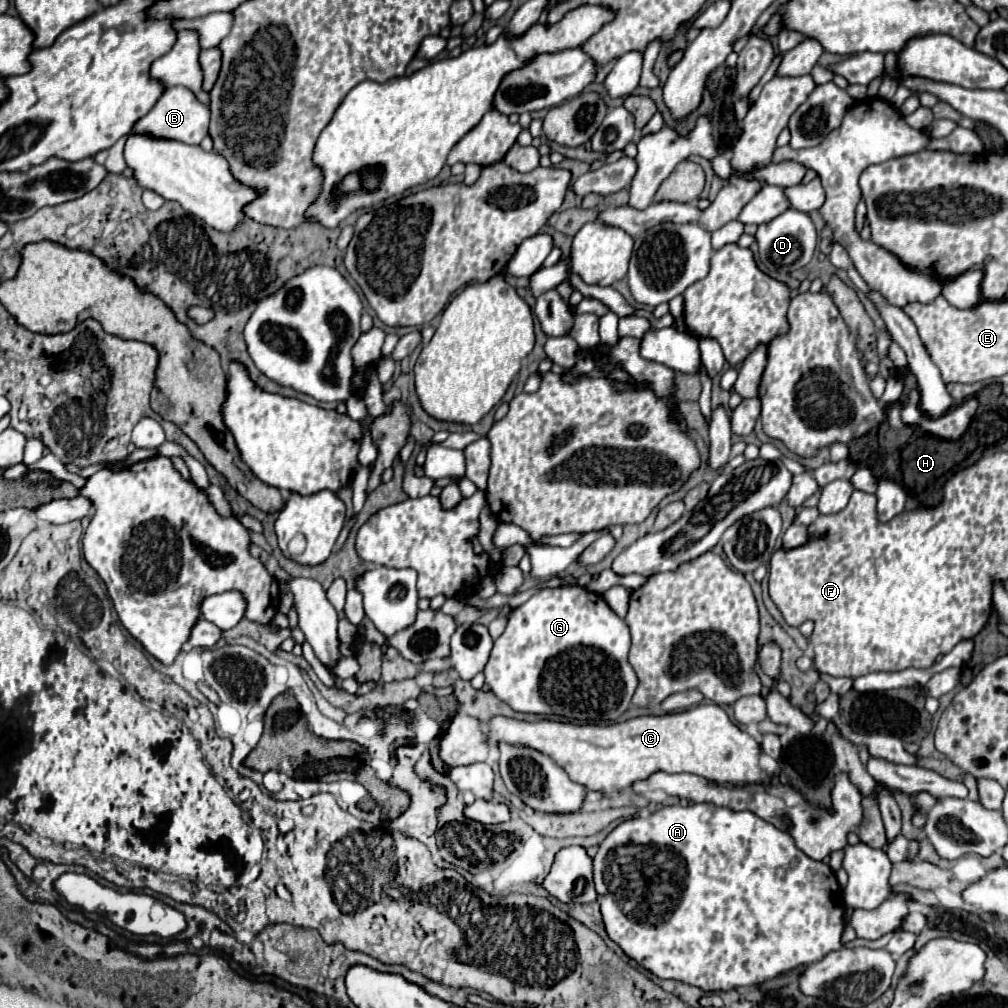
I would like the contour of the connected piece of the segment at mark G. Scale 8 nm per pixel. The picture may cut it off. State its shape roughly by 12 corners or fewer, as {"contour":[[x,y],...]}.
{"contour":[[541,590],[485,680],[515,712],[611,724],[637,686],[601,594]]}

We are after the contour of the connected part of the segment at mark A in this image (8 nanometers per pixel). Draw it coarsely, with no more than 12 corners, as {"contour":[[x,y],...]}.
{"contour":[[751,812],[599,844],[605,930],[729,992],[841,948],[839,882]]}

